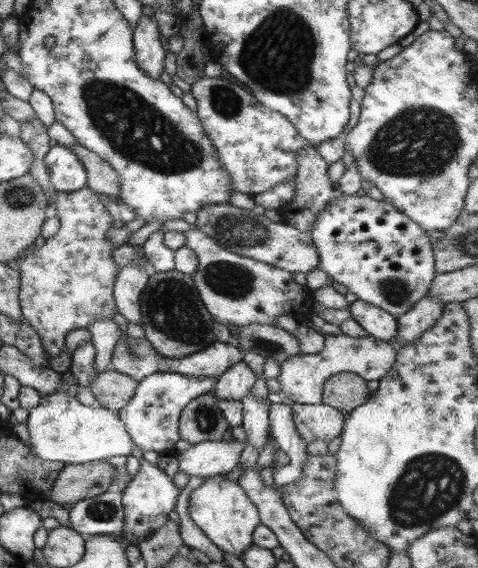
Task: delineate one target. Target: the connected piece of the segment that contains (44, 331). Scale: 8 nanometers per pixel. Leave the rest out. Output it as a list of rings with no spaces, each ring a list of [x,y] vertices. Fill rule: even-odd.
[[[81,187],[73,192],[58,192],[52,202],[48,203],[48,214],[54,215],[59,221],[55,234],[44,240],[43,245],[30,245],[30,249],[18,257],[18,305],[26,323],[36,331],[48,357],[54,358],[64,347],[66,333],[74,329],[86,329],[93,321],[111,319],[114,315],[114,298],[112,287],[119,267],[114,264],[112,248],[104,233],[110,229],[112,218],[106,214],[98,196],[88,188]]]

